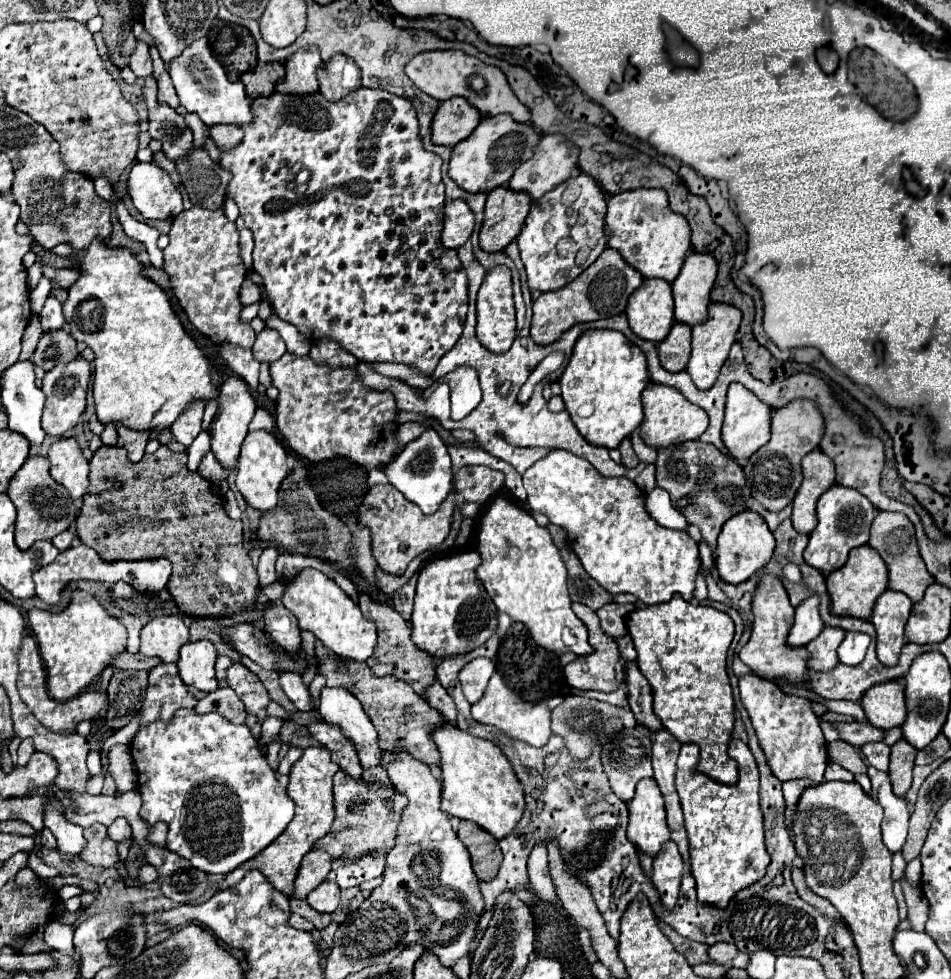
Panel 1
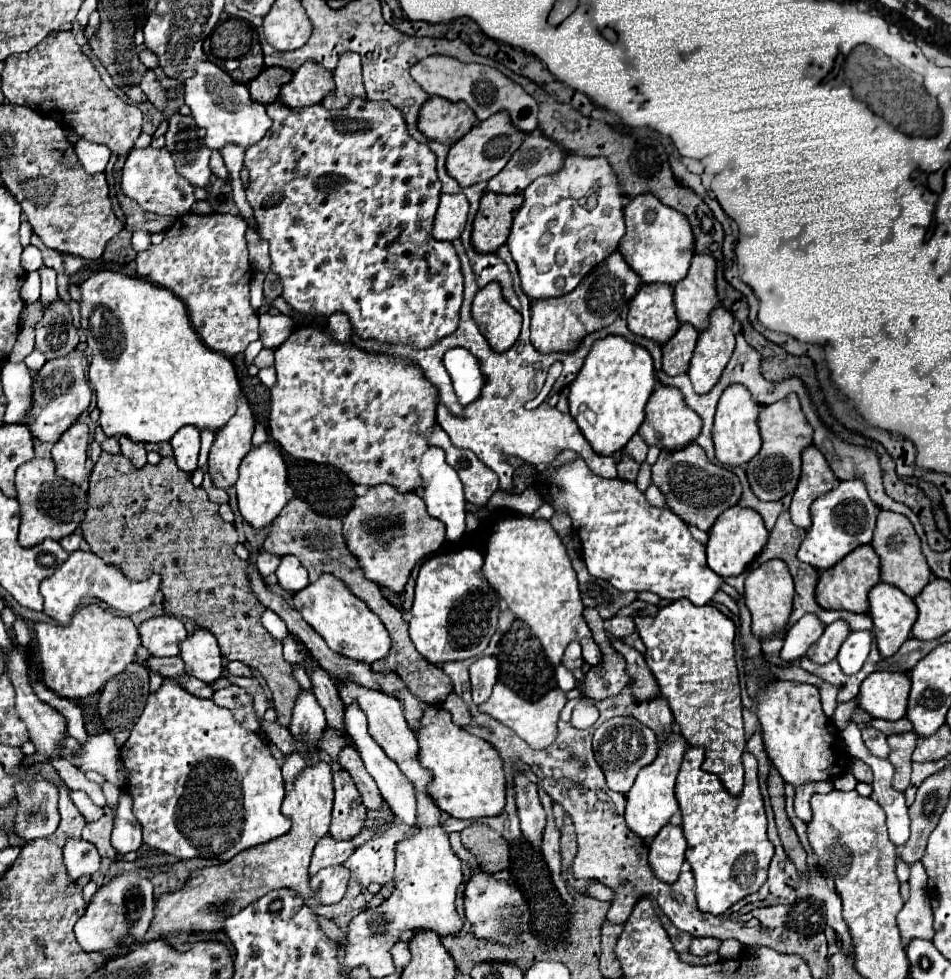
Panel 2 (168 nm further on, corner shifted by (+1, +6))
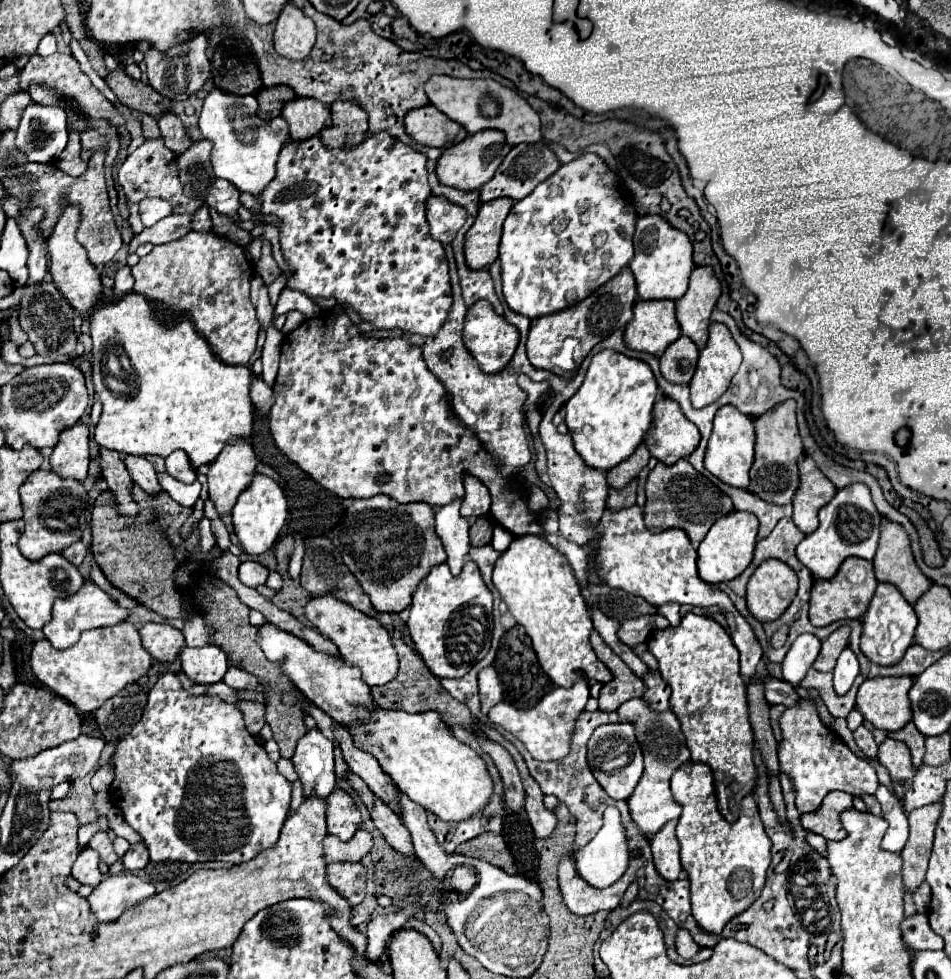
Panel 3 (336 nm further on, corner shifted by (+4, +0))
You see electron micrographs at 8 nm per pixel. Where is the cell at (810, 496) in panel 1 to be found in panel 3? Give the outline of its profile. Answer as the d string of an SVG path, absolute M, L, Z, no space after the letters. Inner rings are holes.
M803 456L799 460L801 484L793 498L793 522L803 534L811 534L819 520L817 512L823 508L837 492L837 488L823 476L811 456Z

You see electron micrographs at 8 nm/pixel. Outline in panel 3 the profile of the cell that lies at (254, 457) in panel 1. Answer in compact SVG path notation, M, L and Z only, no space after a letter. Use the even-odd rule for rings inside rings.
M255 474L255 480L251 482L251 488L247 488L243 492L243 496L239 496L231 516L233 516L235 534L239 538L239 544L241 544L243 552L249 554L249 556L259 556L275 544L275 540L277 540L285 520L287 520L285 494L273 478L269 478L265 474Z

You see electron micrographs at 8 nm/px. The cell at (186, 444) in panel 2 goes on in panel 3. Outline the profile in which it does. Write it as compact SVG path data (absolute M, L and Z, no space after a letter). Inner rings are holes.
M173 452L171 456L165 458L165 462L167 462L167 474L173 476L175 480L183 484L191 484L197 480L197 474L191 472L191 464L187 464L185 452Z

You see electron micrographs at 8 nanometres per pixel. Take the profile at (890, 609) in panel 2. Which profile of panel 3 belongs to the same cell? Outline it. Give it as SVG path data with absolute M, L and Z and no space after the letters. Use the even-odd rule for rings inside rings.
M881 582L877 586L875 596L869 602L867 612L861 618L863 624L863 636L861 636L861 652L879 666L891 666L897 664L907 648L913 644L913 634L917 628L917 614L913 606L903 598L897 586Z

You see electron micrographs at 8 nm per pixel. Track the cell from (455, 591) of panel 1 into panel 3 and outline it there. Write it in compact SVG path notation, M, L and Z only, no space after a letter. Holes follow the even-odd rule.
M467 562L463 576L453 576L447 564L435 566L417 586L407 628L415 650L437 678L463 678L475 662L485 658L493 634L493 596L475 562Z

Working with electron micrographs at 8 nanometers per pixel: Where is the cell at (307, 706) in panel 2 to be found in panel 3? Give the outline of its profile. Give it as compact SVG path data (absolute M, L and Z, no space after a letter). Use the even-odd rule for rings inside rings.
M319 730L307 732L307 736L303 736L297 744L293 764L303 784L303 796L327 800L335 788L333 742L327 740Z

